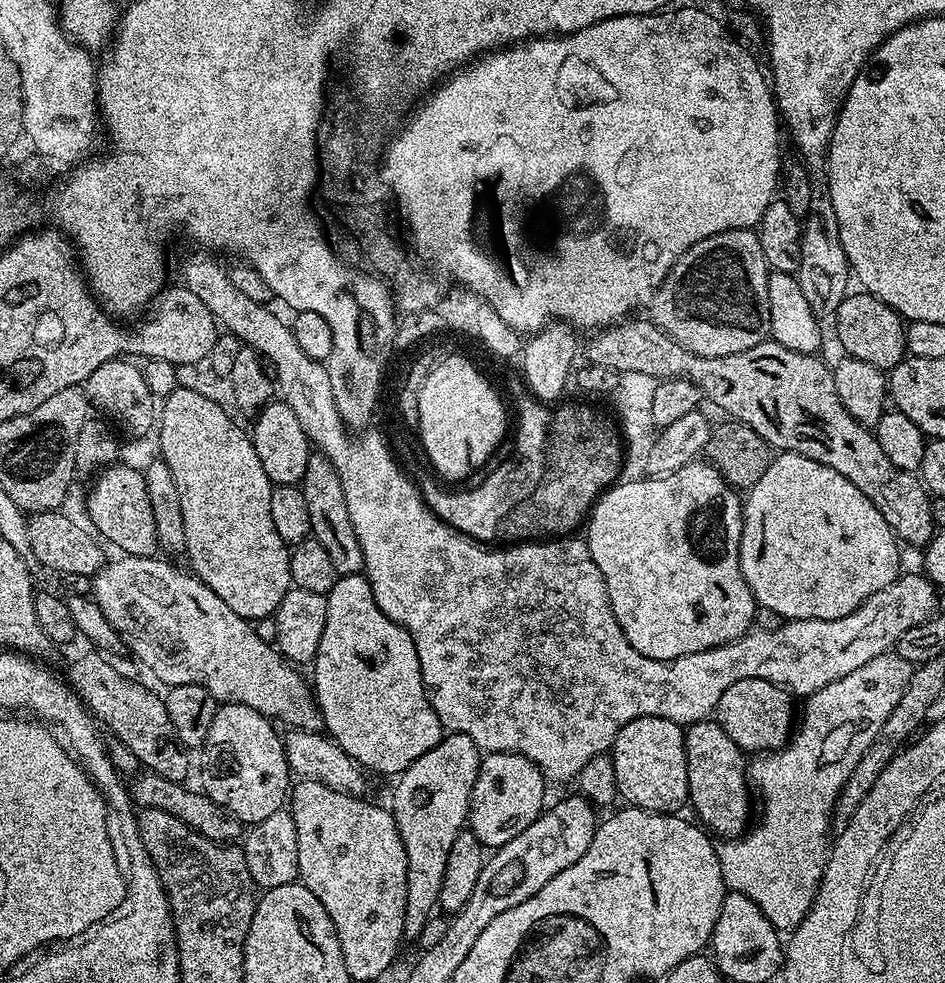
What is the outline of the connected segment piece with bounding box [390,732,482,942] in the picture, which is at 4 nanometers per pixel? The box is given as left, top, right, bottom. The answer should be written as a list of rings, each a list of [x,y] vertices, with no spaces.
[[[448,732],[441,735],[438,746],[426,750],[426,754],[422,754],[422,758],[415,760],[405,772],[399,773],[395,781],[390,811],[396,820],[408,863],[405,941],[419,941],[422,930],[435,913],[432,911],[437,911],[442,874],[446,874],[446,858],[454,838],[465,831],[481,759],[480,748],[469,736]]]

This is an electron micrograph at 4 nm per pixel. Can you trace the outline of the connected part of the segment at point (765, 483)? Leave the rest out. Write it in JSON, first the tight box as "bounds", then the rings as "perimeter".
{"bounds":[740,452,901,621],"perimeter":[[[780,452],[770,462],[766,474],[762,474],[762,478],[758,478],[758,482],[753,488],[747,489],[742,500],[742,507],[744,510],[742,538],[740,539],[742,578],[746,578],[757,605],[774,610],[774,614],[778,614],[785,621],[846,618],[846,614],[858,610],[858,606],[862,606],[862,602],[866,602],[866,598],[870,598],[870,594],[890,586],[896,577],[901,575],[901,545],[898,543],[896,535],[890,530],[886,518],[882,518],[882,514],[878,514],[878,506],[874,506],[874,502],[870,502],[870,498],[866,498],[866,494],[862,494],[862,490],[858,490],[858,486],[854,486],[854,482],[850,482],[850,478],[842,478],[842,474],[838,474],[838,470],[834,470],[831,466],[822,466],[822,462],[814,462],[814,458],[806,458],[797,452]]]}

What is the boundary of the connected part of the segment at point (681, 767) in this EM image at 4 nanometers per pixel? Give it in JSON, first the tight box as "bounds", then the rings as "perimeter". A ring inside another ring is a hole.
{"bounds":[610,718,689,814],"perimeter":[[[637,718],[616,736],[610,757],[617,778],[617,790],[631,807],[645,808],[647,812],[676,814],[689,803],[686,778],[685,729],[666,718]]]}

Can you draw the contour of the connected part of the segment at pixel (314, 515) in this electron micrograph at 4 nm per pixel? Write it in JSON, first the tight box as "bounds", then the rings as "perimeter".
{"bounds":[298,454,364,577],"perimeter":[[[313,454],[306,462],[306,474],[298,486],[306,498],[310,514],[311,539],[322,542],[322,547],[332,559],[337,577],[361,575],[364,572],[362,546],[358,542],[358,534],[354,534],[354,522],[350,522],[346,494],[342,494],[342,480],[338,478],[332,463],[325,456]]]}

